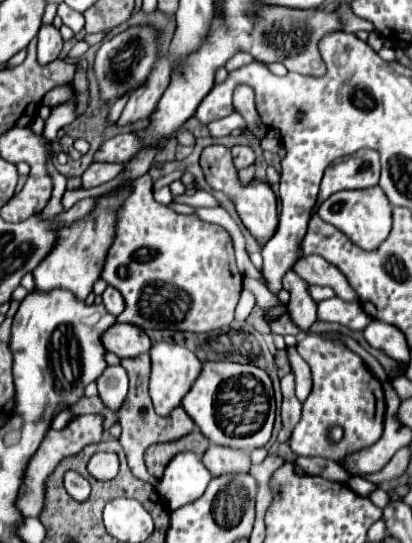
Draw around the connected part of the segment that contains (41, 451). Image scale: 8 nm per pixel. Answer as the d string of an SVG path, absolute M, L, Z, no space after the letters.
M94 414L94 416L76 416L72 418L72 422L68 422L68 426L64 430L48 430L48 436L44 436L40 448L36 450L36 456L32 456L32 460L28 462L26 474L24 474L24 484L20 486L20 496L16 500L16 508L20 508L22 516L32 516L38 518L42 508L44 508L44 484L46 478L52 474L52 470L56 468L56 464L68 456L78 454L84 446L88 444L96 444L104 438L104 428L102 428L102 416Z

